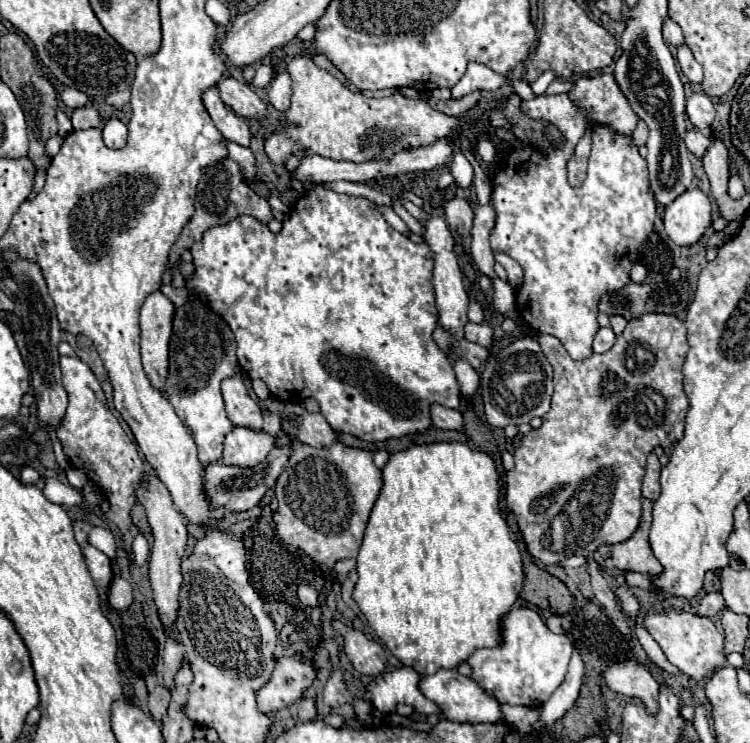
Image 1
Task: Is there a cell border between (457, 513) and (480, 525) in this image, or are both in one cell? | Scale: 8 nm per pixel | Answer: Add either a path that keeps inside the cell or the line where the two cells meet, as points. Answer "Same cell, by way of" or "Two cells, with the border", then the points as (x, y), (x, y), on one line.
Same cell, by way of (459, 515)

